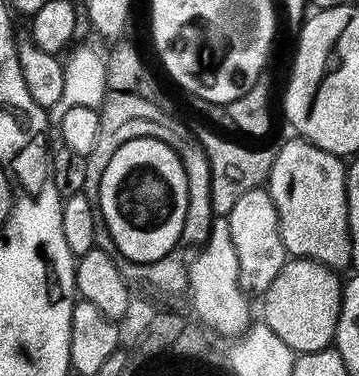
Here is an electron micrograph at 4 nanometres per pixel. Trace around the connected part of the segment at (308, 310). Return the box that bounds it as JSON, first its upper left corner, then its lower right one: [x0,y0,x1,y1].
[261,258,343,355]

